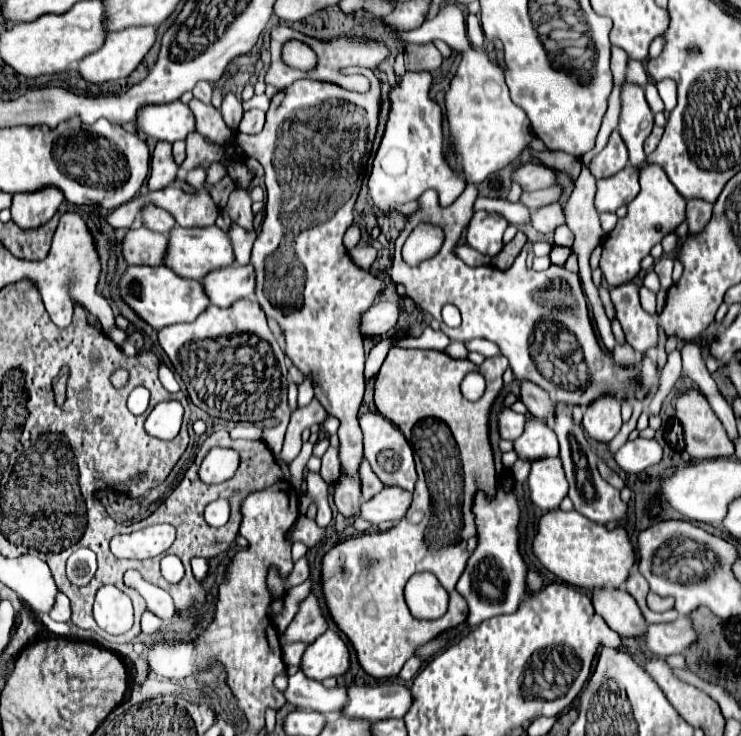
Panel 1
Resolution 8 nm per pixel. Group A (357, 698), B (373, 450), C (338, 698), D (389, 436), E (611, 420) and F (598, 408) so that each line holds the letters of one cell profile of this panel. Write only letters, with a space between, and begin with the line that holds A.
A
B D
C
E F

